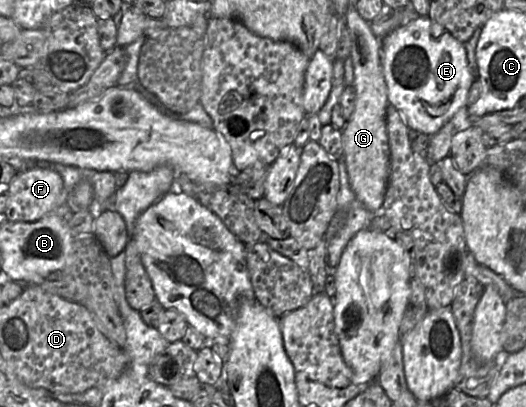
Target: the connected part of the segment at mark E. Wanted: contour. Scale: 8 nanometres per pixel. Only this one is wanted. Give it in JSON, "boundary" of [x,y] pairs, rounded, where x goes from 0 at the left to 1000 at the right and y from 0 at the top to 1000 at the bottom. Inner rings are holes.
{"boundary":[[[795,39],[762,61],[726,96],[724,157],[736,209],[736,238],[768,287],[779,317],[825,332],[878,263],[901,199],[892,167],[884,106],[844,71],[833,93],[821,88],[823,52]]]}

